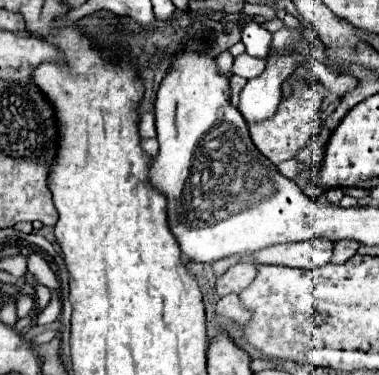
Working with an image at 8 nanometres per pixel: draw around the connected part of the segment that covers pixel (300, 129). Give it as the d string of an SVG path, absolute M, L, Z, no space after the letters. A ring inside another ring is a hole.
M296 82L292 96L284 98L280 102L278 112L270 120L264 120L264 122L248 126L252 142L274 164L280 164L284 160L296 158L296 154L310 144L310 140L318 134L318 130L322 126L322 122L320 122L320 104L322 104L322 96L312 84Z

